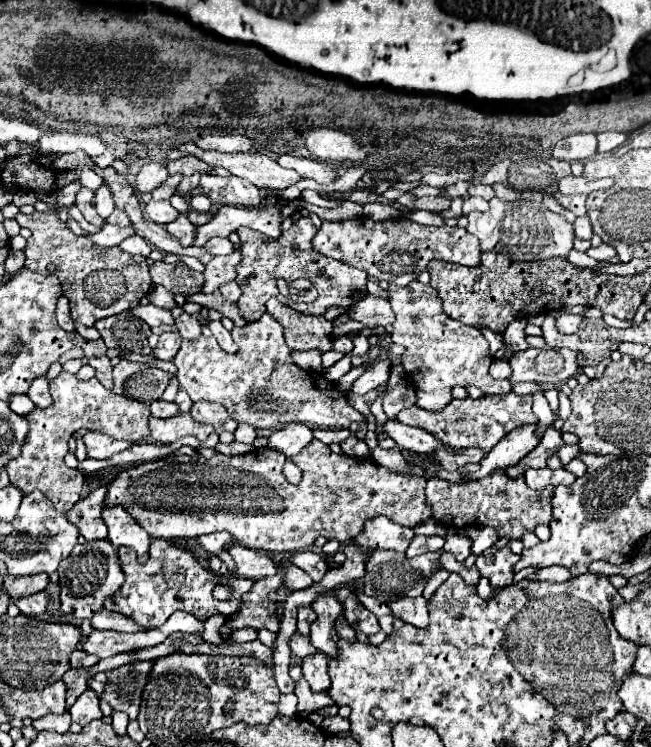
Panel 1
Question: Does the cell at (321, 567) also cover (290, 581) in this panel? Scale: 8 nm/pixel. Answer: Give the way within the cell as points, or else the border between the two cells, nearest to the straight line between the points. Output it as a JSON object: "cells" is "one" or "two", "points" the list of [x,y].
{"cells":"two","points":[[289,561],[293,563],[293,565],[299,567],[300,570],[303,570],[309,577],[311,577],[314,583]]}

